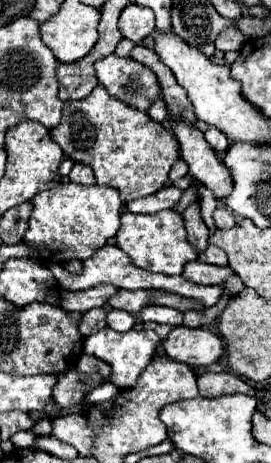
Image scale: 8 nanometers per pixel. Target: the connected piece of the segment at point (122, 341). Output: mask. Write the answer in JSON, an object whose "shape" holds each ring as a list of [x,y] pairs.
{"shape":[[[102,328],[96,334],[88,336],[84,340],[84,352],[90,356],[96,356],[104,362],[108,362],[112,374],[110,374],[110,382],[116,384],[118,388],[128,388],[134,386],[138,374],[152,362],[152,358],[156,356],[160,346],[160,338],[154,330],[128,330],[124,334],[112,330],[112,328]]]}

